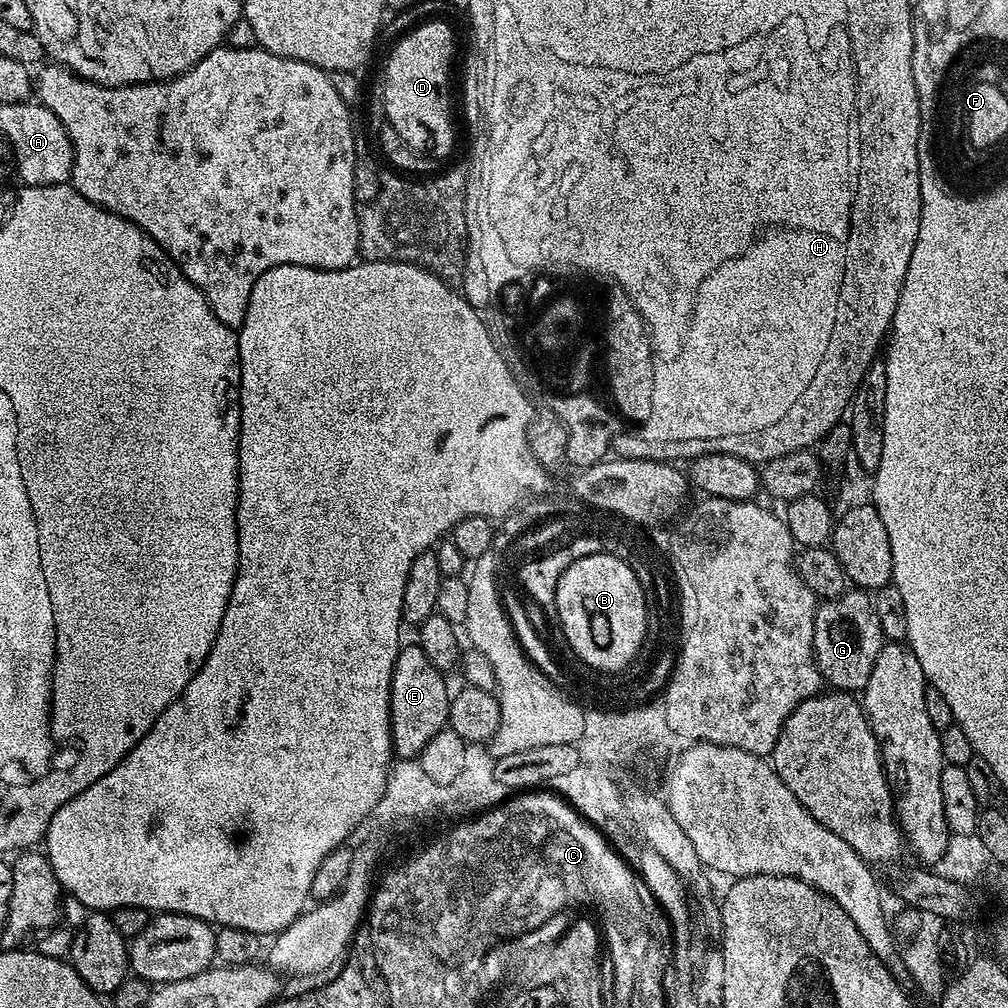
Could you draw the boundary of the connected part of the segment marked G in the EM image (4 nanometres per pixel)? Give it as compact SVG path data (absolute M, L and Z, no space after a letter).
M845 590L838 598L825 600L816 609L814 658L823 683L833 689L849 694L863 693L885 642L872 596L867 591Z

